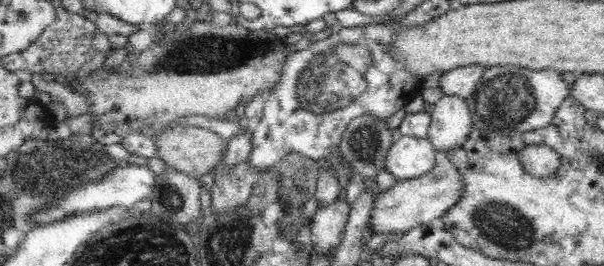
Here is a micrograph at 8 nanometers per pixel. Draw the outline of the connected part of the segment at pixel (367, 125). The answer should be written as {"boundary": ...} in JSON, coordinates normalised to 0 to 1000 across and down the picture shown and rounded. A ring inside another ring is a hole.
{"boundary":[[[598,432],[584,447],[565,511],[563,568],[568,590],[581,617],[584,639],[599,662],[601,680],[619,680],[626,650],[639,632],[639,590],[649,556],[654,492],[642,481],[639,455],[618,432]]]}

